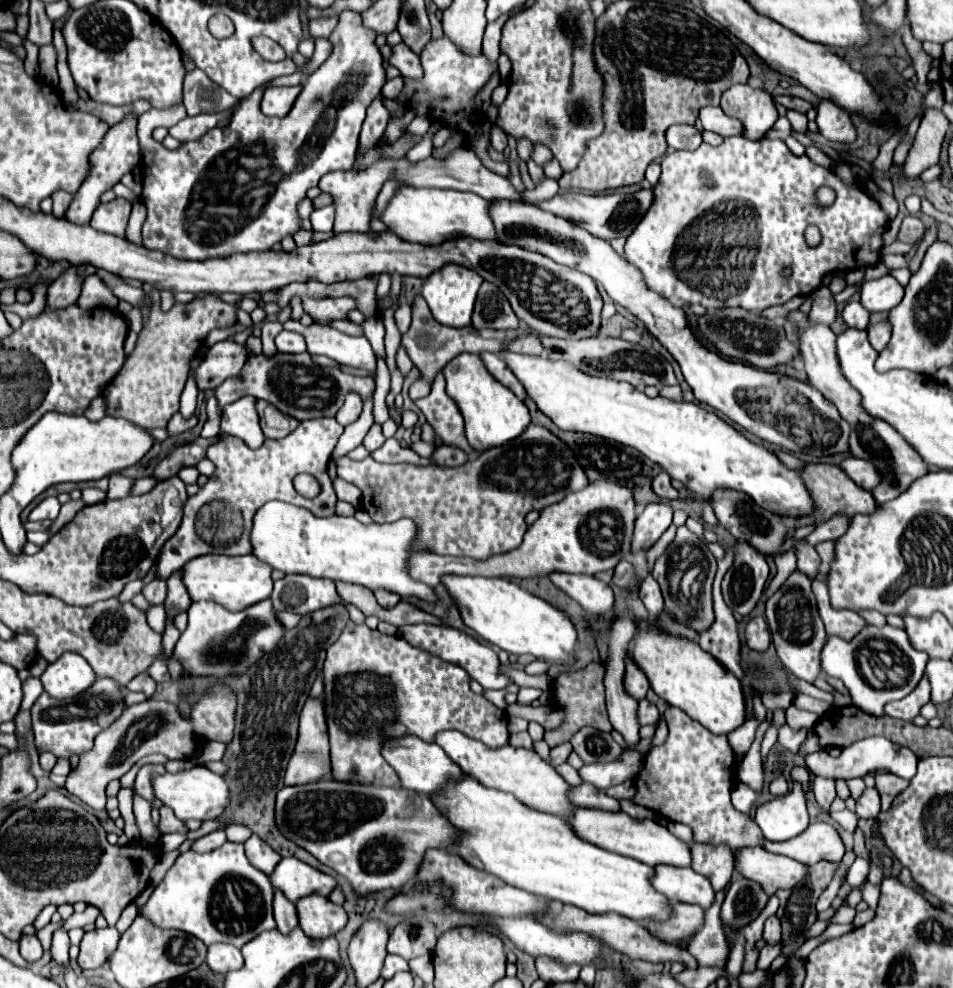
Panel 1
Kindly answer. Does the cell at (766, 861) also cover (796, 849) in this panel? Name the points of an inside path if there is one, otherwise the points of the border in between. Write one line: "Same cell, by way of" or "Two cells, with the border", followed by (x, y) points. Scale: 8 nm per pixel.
Two cells, with the border (761, 846), (768, 852), (787, 856), (800, 864), (809, 866)

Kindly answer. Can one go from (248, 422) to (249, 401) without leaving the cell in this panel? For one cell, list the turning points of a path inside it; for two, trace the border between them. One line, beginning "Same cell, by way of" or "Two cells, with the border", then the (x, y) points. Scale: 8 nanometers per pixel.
Same cell, by way of (241, 412)

